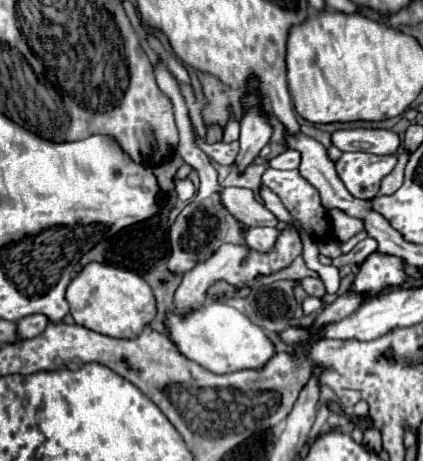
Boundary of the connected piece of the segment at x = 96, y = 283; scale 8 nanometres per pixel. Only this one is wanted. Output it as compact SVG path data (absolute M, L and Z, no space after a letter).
M107 262L89 263L69 283L67 301L77 325L119 339L135 339L157 315L155 295L147 281L134 271Z

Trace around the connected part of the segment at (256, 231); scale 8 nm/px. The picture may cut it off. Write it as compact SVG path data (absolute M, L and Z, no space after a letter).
M251 227L245 233L245 241L251 249L259 251L259 253L269 253L277 241L279 231L273 227Z

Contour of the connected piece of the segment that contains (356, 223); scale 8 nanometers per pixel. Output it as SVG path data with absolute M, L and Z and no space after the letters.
M339 209L329 211L329 215L331 215L333 229L335 229L335 237L333 237L333 241L335 241L337 245L343 245L343 243L349 241L355 233L363 231L363 221L361 221L361 219L349 217L349 215L345 215L345 213L339 211Z

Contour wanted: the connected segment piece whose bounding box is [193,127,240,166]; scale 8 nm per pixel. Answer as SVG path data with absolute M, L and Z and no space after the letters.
M193 127L193 133L195 133L195 141L197 145L201 147L201 151L205 151L213 161L219 161L221 165L232 165L238 152L239 152L239 142L233 141L227 145L227 143L207 143L203 141L203 137L197 135L195 127Z

